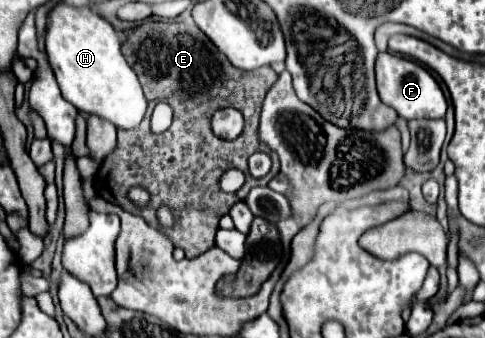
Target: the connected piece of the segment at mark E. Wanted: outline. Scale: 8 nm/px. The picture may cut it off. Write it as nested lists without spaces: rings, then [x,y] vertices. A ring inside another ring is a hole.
[[[147,20],[127,32],[121,52],[139,76],[149,104],[147,116],[151,116],[157,102],[167,102],[173,108],[173,124],[163,134],[151,134],[149,118],[145,118],[133,132],[125,132],[123,128],[117,130],[117,148],[103,162],[107,168],[107,186],[115,198],[115,204],[123,210],[137,210],[149,226],[157,224],[155,212],[161,202],[167,204],[175,218],[175,226],[167,230],[169,240],[173,240],[175,248],[185,252],[185,258],[195,258],[215,246],[219,218],[225,216],[235,202],[243,200],[253,186],[267,186],[269,180],[279,174],[277,154],[257,138],[261,104],[267,90],[277,80],[277,74],[269,66],[253,72],[231,66],[231,62],[195,24],[189,26]],[[225,106],[235,106],[245,118],[241,136],[231,142],[209,132],[211,114]],[[253,152],[265,152],[273,160],[269,174],[263,178],[253,178],[247,170],[247,158]],[[229,168],[239,168],[245,174],[245,184],[233,194],[219,190],[219,178]],[[133,186],[143,186],[147,190],[151,188],[147,208],[137,208],[127,198],[127,192]]]

